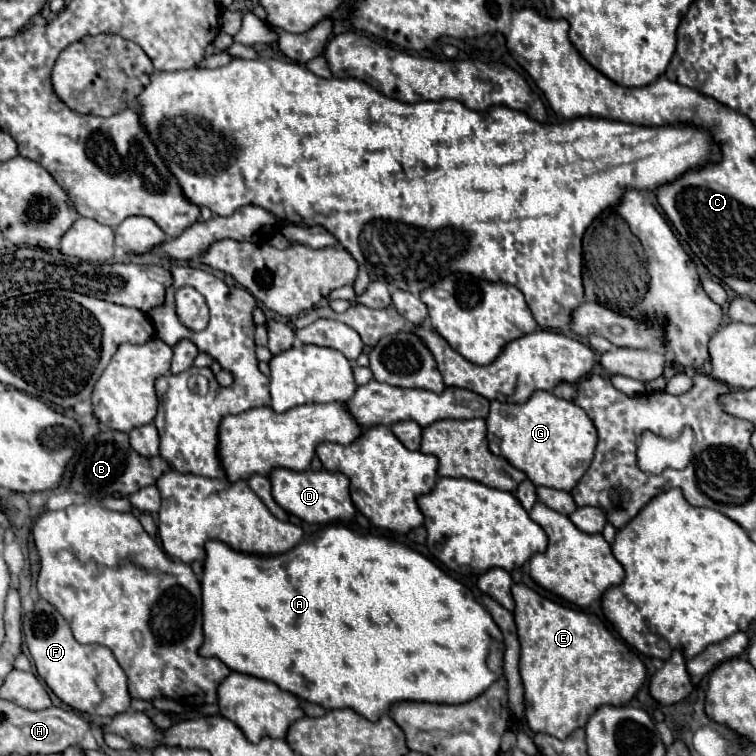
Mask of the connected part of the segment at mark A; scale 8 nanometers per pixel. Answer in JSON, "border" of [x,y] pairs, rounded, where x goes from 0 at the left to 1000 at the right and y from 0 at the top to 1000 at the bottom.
{"border":[[[437,693],[426,698],[419,710],[406,710],[406,716],[396,718],[388,729],[364,737],[316,731],[292,716],[276,716],[271,721],[271,729],[274,729],[274,739],[269,750],[269,766],[266,766],[271,848],[266,856],[266,866],[292,872],[306,888],[361,901],[364,906],[393,919],[396,925],[422,930],[430,938],[464,935],[467,940],[485,948],[488,954],[501,954],[520,935],[520,930],[528,927],[560,927],[560,930],[589,930],[589,933],[618,930],[634,922],[636,917],[642,917],[665,893],[668,851],[647,808],[628,795],[626,784],[612,771],[602,769],[586,753],[581,753],[570,739],[536,724],[528,716],[501,710],[501,708],[478,708],[454,693]]]}

